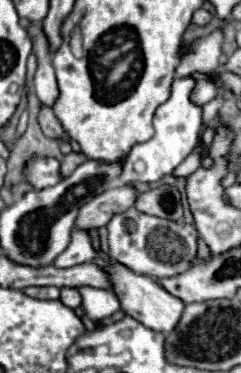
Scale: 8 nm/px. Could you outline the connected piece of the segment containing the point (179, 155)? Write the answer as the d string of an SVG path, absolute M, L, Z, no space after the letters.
M182 77L182 79L174 79L172 85L172 95L166 103L162 103L156 113L154 113L154 137L144 141L144 143L136 143L124 163L124 171L120 175L122 183L134 183L134 181L158 181L164 175L172 173L194 149L194 145L198 143L198 131L202 125L202 107L192 103L190 95L196 87L196 79L194 77Z

